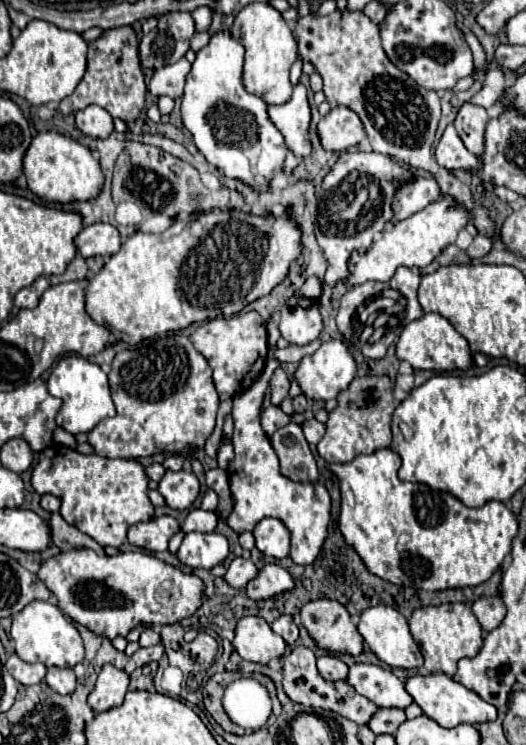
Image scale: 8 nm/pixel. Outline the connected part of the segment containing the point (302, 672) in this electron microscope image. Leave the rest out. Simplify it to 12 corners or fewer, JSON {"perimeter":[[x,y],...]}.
{"perimeter":[[294,646],[282,686],[292,702],[366,724],[378,710],[346,680],[328,682],[316,656]]}

